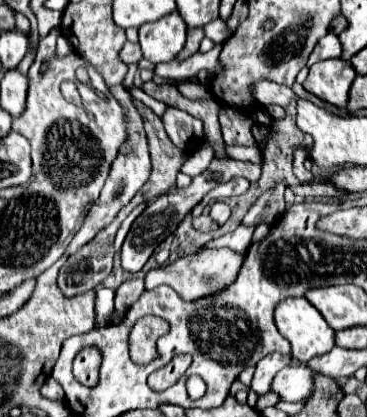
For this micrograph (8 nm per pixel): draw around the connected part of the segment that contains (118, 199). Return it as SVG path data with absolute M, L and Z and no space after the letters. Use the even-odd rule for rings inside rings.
M121 85L121 87L109 87L109 89L111 89L111 95L121 103L121 107L125 107L125 113L129 115L127 141L125 141L125 147L121 147L121 155L117 155L117 159L113 161L113 167L111 167L111 171L109 171L109 179L105 181L105 187L103 187L103 191L101 191L97 203L91 207L91 211L89 211L85 223L81 225L79 233L77 233L77 235L73 237L73 241L69 243L67 255L73 255L77 249L81 249L85 243L89 243L89 239L93 239L93 235L95 235L97 231L101 231L105 225L109 225L109 223L115 219L117 211L119 211L121 207L125 207L125 205L133 199L133 195L145 185L145 181L147 181L149 175L151 175L151 157L149 157L147 137L145 137L145 129L143 129L143 119L141 119L141 115L137 113L135 105L131 103L131 99L129 99L131 95L129 95L129 91L127 91L123 85Z

